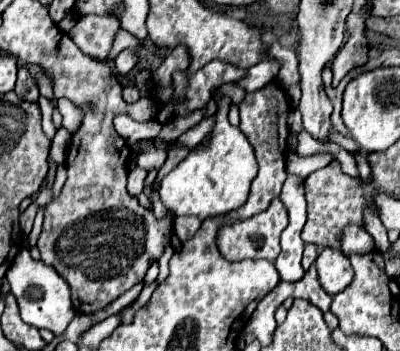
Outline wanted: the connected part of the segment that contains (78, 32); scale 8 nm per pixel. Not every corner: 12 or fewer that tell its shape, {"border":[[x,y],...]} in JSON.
{"border":[[115,16],[79,18],[69,36],[105,60],[121,30]]}

